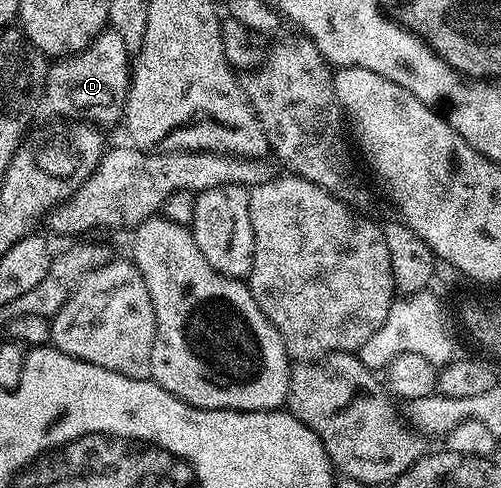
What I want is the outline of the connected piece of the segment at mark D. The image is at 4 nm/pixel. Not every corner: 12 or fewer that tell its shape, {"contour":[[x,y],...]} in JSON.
{"contour":[[104,31],[55,60],[41,104],[51,118],[123,120],[132,54]]}

